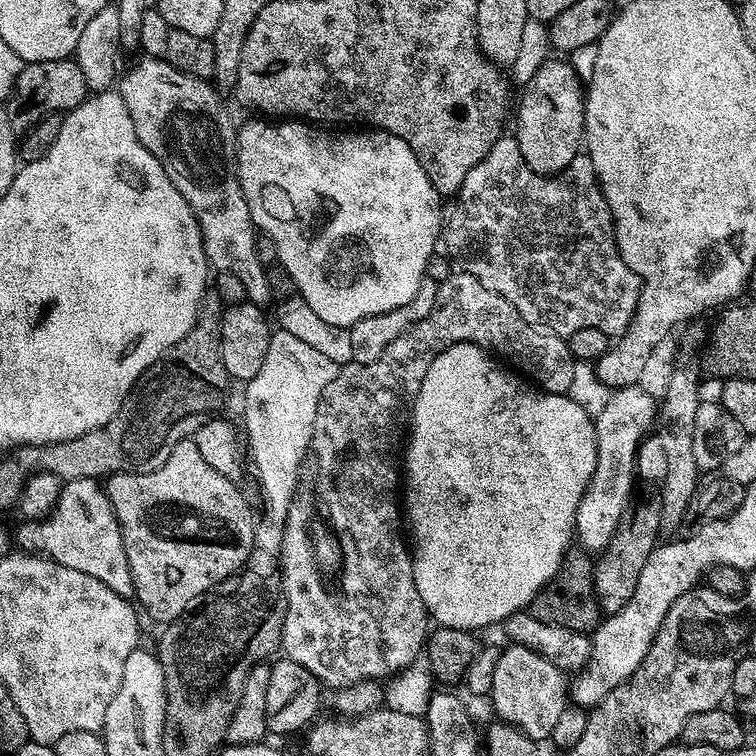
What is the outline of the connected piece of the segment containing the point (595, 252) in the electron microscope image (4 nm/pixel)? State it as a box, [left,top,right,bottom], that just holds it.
[442,134,640,338]

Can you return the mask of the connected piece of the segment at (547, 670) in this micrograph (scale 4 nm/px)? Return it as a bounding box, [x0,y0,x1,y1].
[490,643,566,741]

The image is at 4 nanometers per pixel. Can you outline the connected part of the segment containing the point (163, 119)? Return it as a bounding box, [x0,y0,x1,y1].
[118,58,273,306]

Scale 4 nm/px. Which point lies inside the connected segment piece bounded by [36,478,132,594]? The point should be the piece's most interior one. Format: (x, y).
(84, 529)

